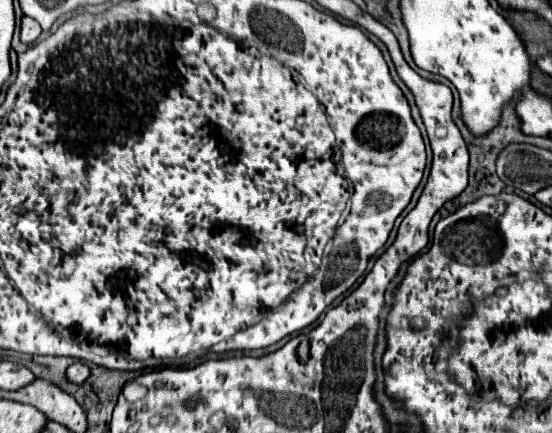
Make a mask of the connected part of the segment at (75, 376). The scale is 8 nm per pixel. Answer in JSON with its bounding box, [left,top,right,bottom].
[67,362,89,384]

